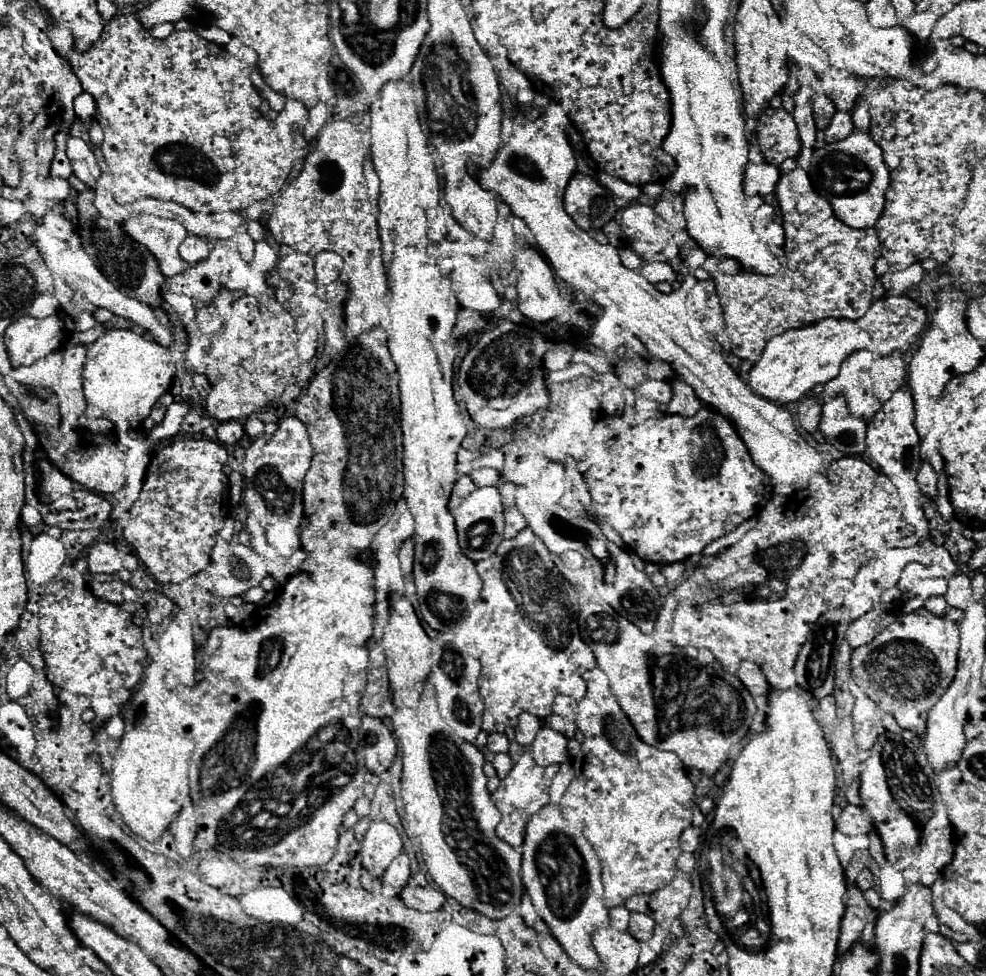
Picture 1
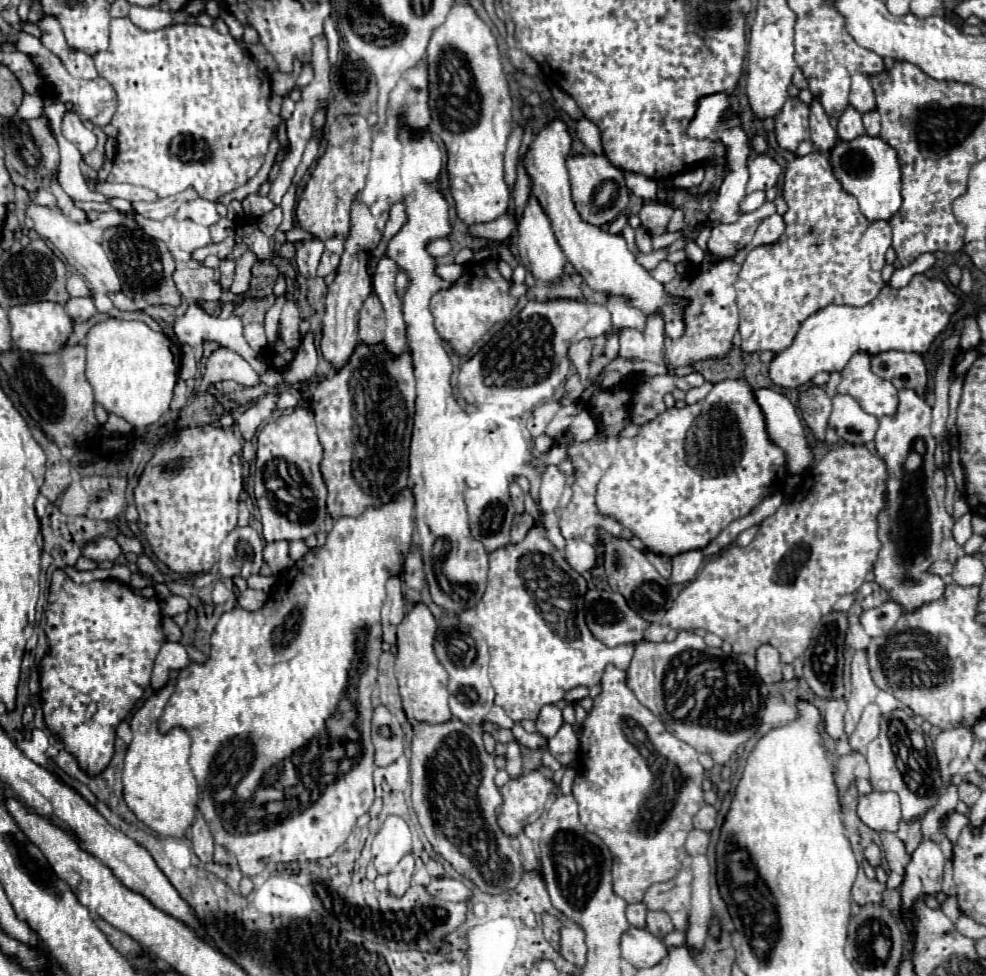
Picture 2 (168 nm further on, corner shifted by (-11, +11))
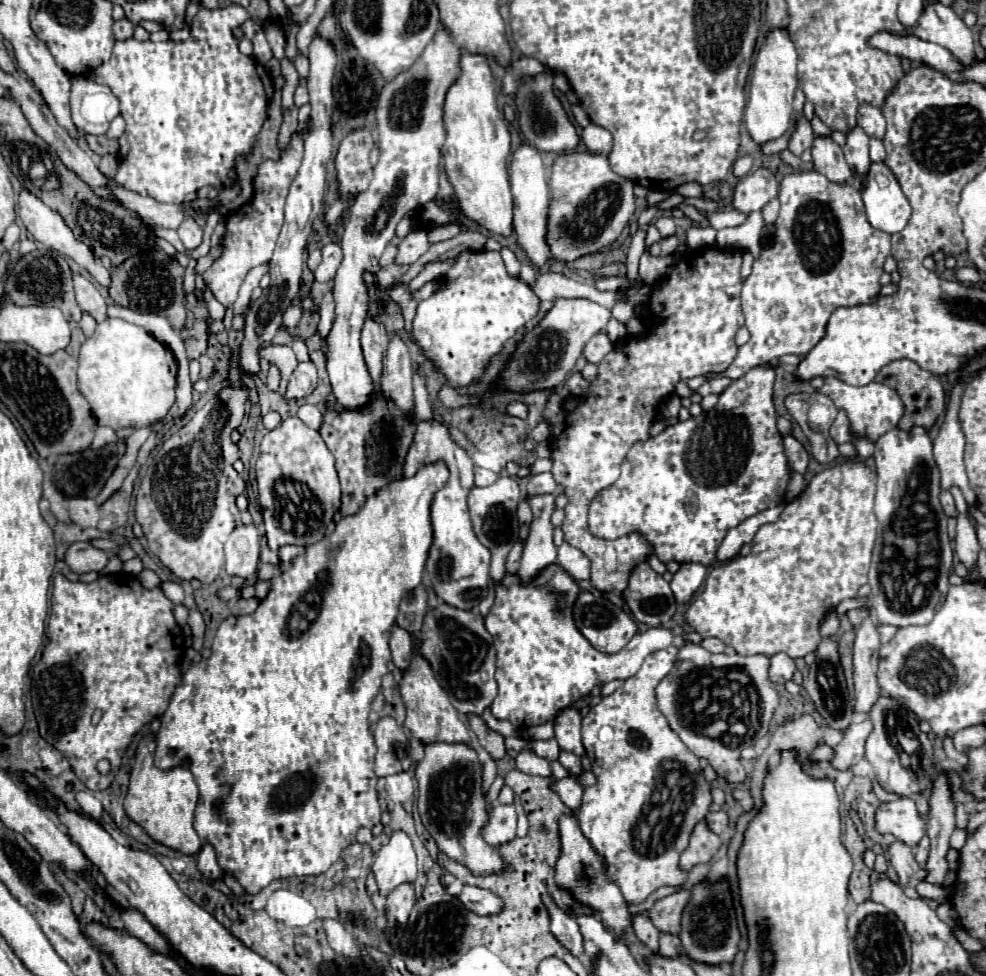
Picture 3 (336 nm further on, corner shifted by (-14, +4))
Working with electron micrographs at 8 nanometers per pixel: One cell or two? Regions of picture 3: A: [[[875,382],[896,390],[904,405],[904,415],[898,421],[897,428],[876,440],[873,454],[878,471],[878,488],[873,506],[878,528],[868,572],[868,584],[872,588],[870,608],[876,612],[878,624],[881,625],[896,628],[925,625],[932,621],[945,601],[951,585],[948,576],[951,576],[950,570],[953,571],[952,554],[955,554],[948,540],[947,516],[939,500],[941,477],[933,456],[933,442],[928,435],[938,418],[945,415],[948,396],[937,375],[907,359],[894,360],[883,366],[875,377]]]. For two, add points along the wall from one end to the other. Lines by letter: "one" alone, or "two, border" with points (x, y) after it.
A: two, border (897, 428), (910, 431), (915, 426), (920, 426), (927, 431)

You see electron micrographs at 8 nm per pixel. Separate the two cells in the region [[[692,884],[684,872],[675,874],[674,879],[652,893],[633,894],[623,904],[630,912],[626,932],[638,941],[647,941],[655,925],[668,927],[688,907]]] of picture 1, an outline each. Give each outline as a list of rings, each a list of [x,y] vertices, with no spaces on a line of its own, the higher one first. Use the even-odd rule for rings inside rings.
[[[684,872],[675,874],[674,879],[652,893],[633,894],[623,904],[629,912],[638,911],[648,914],[655,920],[655,925],[668,927],[671,921],[678,919],[688,907],[688,898],[692,894],[692,884]]]
[[[630,912],[630,919],[626,932],[638,941],[647,941],[653,934],[655,920],[648,914],[642,912]]]

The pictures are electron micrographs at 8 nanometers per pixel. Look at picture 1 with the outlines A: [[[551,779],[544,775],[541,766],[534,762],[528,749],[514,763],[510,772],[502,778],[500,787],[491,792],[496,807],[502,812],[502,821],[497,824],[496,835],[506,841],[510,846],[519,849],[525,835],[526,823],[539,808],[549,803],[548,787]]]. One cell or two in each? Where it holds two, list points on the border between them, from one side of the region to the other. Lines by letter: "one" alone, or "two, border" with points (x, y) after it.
A: one

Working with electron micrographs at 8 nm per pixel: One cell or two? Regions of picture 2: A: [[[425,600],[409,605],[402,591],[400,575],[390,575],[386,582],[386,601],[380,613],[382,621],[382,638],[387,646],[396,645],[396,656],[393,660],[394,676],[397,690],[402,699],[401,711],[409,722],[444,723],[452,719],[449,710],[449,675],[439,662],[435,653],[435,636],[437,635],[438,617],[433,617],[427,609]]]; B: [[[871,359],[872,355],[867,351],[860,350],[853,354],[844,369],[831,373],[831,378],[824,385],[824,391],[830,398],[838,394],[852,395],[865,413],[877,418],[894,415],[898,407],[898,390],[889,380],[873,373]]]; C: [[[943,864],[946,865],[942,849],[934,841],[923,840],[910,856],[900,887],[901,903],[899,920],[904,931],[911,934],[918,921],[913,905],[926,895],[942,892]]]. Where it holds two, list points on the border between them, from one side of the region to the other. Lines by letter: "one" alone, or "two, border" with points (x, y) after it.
A: two, border (409, 605), (396, 626), (395, 644)
B: one
C: one

